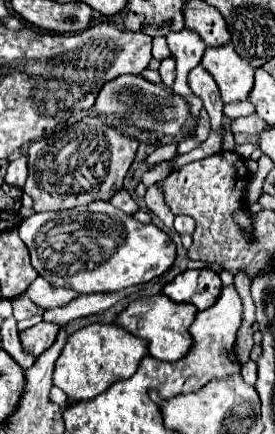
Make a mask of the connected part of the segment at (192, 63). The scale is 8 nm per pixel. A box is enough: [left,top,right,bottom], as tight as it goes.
[166,29,206,119]

